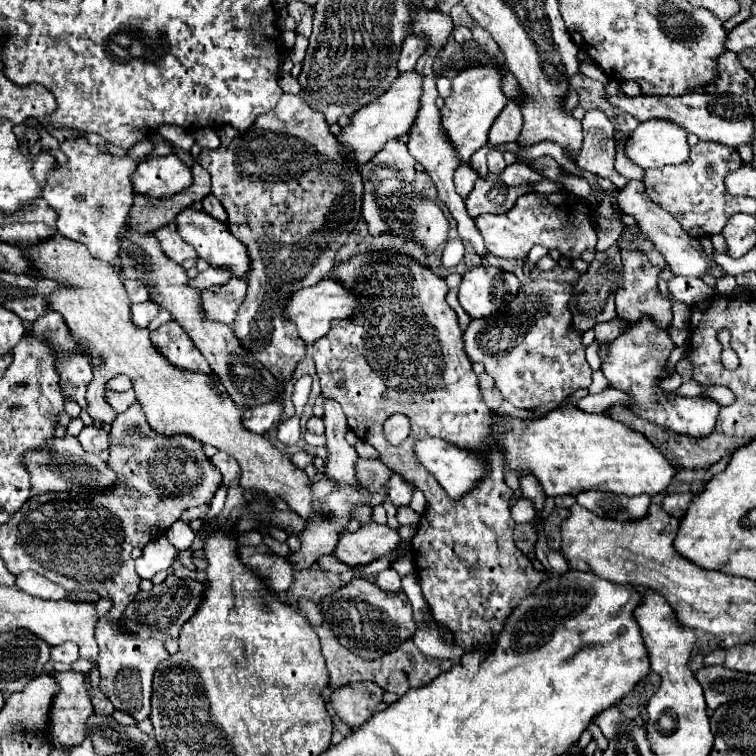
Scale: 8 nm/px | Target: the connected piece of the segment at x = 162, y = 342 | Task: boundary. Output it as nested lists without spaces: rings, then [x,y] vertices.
[[[168,321],[160,329],[152,331],[150,341],[152,345],[156,345],[156,349],[160,349],[160,353],[168,359],[170,365],[212,375],[208,361],[204,361],[204,355],[192,345],[192,339],[176,321]]]

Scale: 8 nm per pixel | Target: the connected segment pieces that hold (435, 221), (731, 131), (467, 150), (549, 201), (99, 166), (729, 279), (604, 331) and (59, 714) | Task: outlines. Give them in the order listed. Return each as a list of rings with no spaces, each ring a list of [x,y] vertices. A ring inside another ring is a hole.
[[[390,139],[382,151],[378,151],[364,167],[364,197],[362,197],[362,215],[368,223],[370,233],[402,233],[414,237],[422,247],[432,253],[442,247],[448,239],[448,221],[442,209],[428,197],[420,197],[414,191],[416,159],[408,153],[408,147],[400,139]]]
[[[608,81],[606,83],[606,101],[614,107],[630,113],[634,119],[650,121],[650,119],[662,119],[672,121],[686,129],[688,133],[698,135],[700,141],[718,141],[724,145],[738,147],[742,143],[752,143],[752,115],[750,107],[744,97],[740,95],[726,95],[726,93],[686,93],[680,97],[648,97],[648,95],[636,95],[628,97],[620,89],[620,81]]]
[[[486,59],[474,67],[462,69],[452,79],[452,95],[446,99],[444,107],[440,109],[442,113],[440,125],[446,131],[448,141],[458,151],[458,157],[462,163],[468,163],[470,155],[488,143],[488,131],[496,121],[496,117],[500,115],[500,111],[504,109],[506,101],[508,99],[500,89],[500,67],[492,59]]]
[[[556,193],[556,195],[522,195],[516,205],[504,215],[480,215],[476,227],[488,245],[488,251],[504,259],[524,259],[532,245],[544,245],[548,249],[558,249],[562,257],[578,259],[586,249],[594,249],[596,231],[590,217],[590,207],[576,195]]]
[[[84,137],[60,141],[60,151],[66,155],[64,165],[48,169],[42,197],[58,211],[58,233],[78,243],[84,243],[92,257],[114,263],[118,257],[118,235],[134,203],[130,175],[136,171],[136,161],[130,157],[104,155]]]
[[[730,274],[716,280],[716,290],[721,291],[720,293],[726,296],[731,295],[736,286],[734,276]]]
[[[616,317],[616,319],[608,321],[608,323],[596,325],[596,327],[594,327],[594,331],[596,331],[596,341],[600,341],[600,343],[612,343],[612,341],[626,329],[626,323],[628,323],[628,321]]]
[[[54,673],[60,683],[60,691],[54,697],[50,709],[50,731],[48,737],[58,745],[76,745],[78,739],[84,739],[86,719],[92,713],[92,703],[84,687],[82,673]]]

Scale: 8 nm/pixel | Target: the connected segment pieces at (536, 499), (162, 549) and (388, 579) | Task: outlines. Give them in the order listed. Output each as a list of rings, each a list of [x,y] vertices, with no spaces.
[[[526,475],[526,477],[520,477],[520,489],[522,489],[522,495],[528,497],[536,505],[536,511],[540,513],[546,499],[544,491],[540,489],[540,483],[532,475]]]
[[[160,535],[156,541],[150,541],[146,547],[142,547],[142,555],[136,559],[136,573],[142,579],[152,579],[158,571],[170,569],[179,554],[166,535]]]
[[[390,567],[376,575],[376,585],[384,591],[400,591],[400,575]]]

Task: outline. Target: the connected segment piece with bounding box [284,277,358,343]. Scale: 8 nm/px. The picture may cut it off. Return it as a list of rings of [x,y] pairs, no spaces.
[[[324,277],[314,287],[298,289],[296,293],[292,293],[290,299],[288,299],[288,305],[284,307],[284,317],[296,325],[300,337],[306,343],[312,343],[312,341],[324,337],[324,333],[328,333],[332,319],[348,319],[348,317],[352,317],[356,305],[358,303],[356,303],[354,293],[348,293],[348,289],[344,289],[332,277]]]

